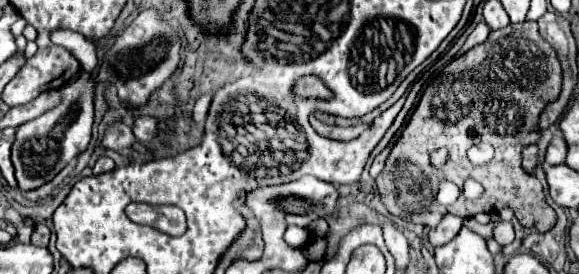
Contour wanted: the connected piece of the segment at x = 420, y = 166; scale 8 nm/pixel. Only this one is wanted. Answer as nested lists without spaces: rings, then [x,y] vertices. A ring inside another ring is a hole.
[[[536,22],[510,24],[502,30],[490,32],[486,42],[468,50],[460,58],[452,60],[448,66],[444,66],[444,70],[434,80],[436,82],[432,82],[424,90],[424,94],[422,94],[416,110],[412,112],[406,128],[402,130],[400,138],[396,140],[396,146],[392,146],[392,150],[386,158],[384,170],[376,178],[378,192],[380,192],[380,198],[382,198],[382,204],[386,206],[386,210],[390,214],[406,218],[414,224],[434,228],[442,220],[442,216],[448,212],[446,206],[440,206],[438,202],[434,202],[436,192],[438,192],[438,182],[452,180],[454,184],[462,186],[462,182],[466,178],[474,178],[476,182],[480,182],[484,186],[484,194],[478,200],[466,200],[464,196],[460,196],[454,204],[456,216],[470,218],[476,212],[498,212],[502,206],[512,206],[514,214],[522,226],[534,228],[536,232],[550,230],[556,222],[556,212],[546,204],[542,184],[534,176],[526,174],[520,166],[522,148],[540,138],[536,124],[538,124],[538,116],[540,116],[542,108],[548,102],[558,98],[560,86],[562,86],[562,70],[560,70],[560,62],[556,58],[556,52],[538,34]],[[474,140],[488,140],[496,150],[494,160],[490,164],[486,164],[484,168],[474,168],[466,158],[466,150],[474,144]],[[438,146],[448,148],[448,158],[446,158],[446,164],[442,168],[436,168],[430,162],[430,152],[434,152]]]

